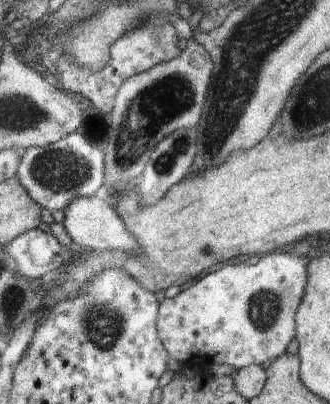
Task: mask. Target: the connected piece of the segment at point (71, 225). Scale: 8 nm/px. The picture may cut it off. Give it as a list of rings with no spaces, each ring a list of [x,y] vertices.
[[[77,197],[64,210],[64,227],[73,242],[73,247],[96,251],[118,250],[135,255],[131,250],[140,250],[136,238],[127,230],[116,210],[98,197]]]

